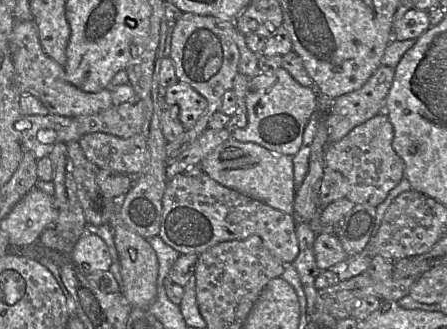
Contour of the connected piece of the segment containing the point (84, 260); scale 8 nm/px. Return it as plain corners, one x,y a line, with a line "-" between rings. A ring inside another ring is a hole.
85,232
73,248
70,259
85,273
107,271
111,266
109,248
98,235

